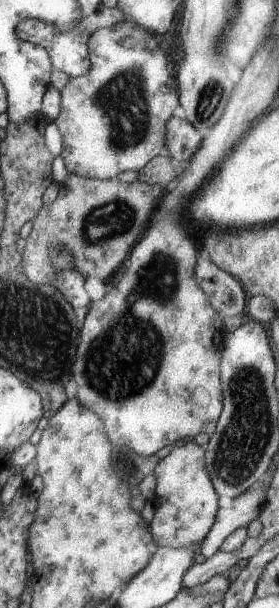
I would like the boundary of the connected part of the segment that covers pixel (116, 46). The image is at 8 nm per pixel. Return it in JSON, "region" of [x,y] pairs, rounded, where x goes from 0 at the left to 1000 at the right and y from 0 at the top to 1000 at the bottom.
{"region":[[[470,31],[419,36],[401,43],[380,46],[355,46],[337,51],[315,64],[315,92],[323,97],[326,113],[294,125],[254,128],[247,137],[233,138],[215,151],[222,153],[219,183],[215,188],[194,196],[190,202],[204,204],[204,209],[219,214],[222,225],[229,229],[229,242],[222,243],[219,258],[226,258],[237,273],[251,285],[283,286],[315,293],[348,293],[358,296],[416,294],[427,285],[444,281],[498,281],[523,268],[534,268],[538,262],[563,258],[591,252],[595,242],[595,215],[591,204],[599,197],[620,189],[627,176],[645,173],[638,164],[638,143],[631,127],[620,120],[609,120],[599,112],[606,100],[591,86],[577,82],[563,64],[552,63],[548,54],[523,49],[509,41],[477,36]]]}

